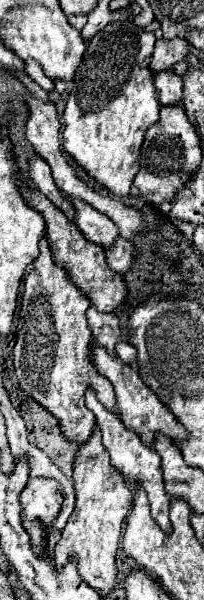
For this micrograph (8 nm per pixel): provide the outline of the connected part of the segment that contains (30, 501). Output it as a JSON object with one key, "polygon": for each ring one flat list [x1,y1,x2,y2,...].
{"polygon":[[32,478,20,494,24,508,24,528,28,528,30,542,36,554,42,552,46,540,42,528,50,530,62,506,62,488,52,478]]}

